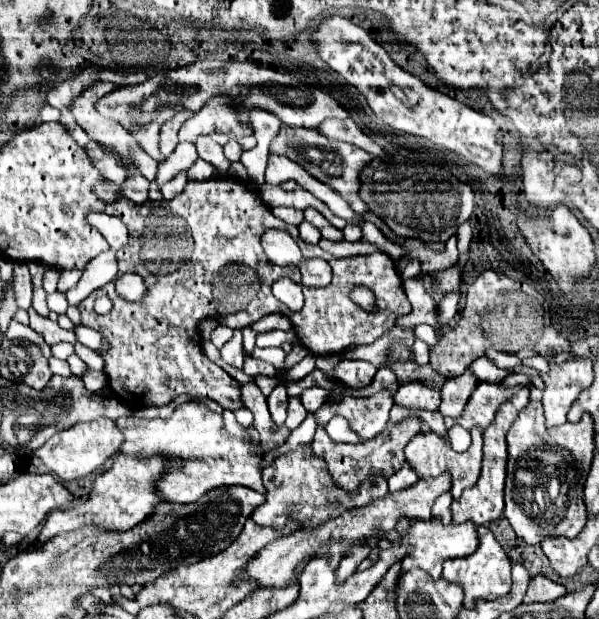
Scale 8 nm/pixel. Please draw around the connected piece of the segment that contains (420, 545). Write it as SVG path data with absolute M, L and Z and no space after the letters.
M416 519L414 525L406 533L406 543L410 543L414 547L414 551L402 559L402 573L410 571L412 567L420 567L420 569L428 571L434 579L438 579L442 575L442 563L446 559L466 557L478 549L478 531L476 529L478 527L470 521L466 521L462 525L458 525L458 523L444 525L440 519L426 519L426 521Z

